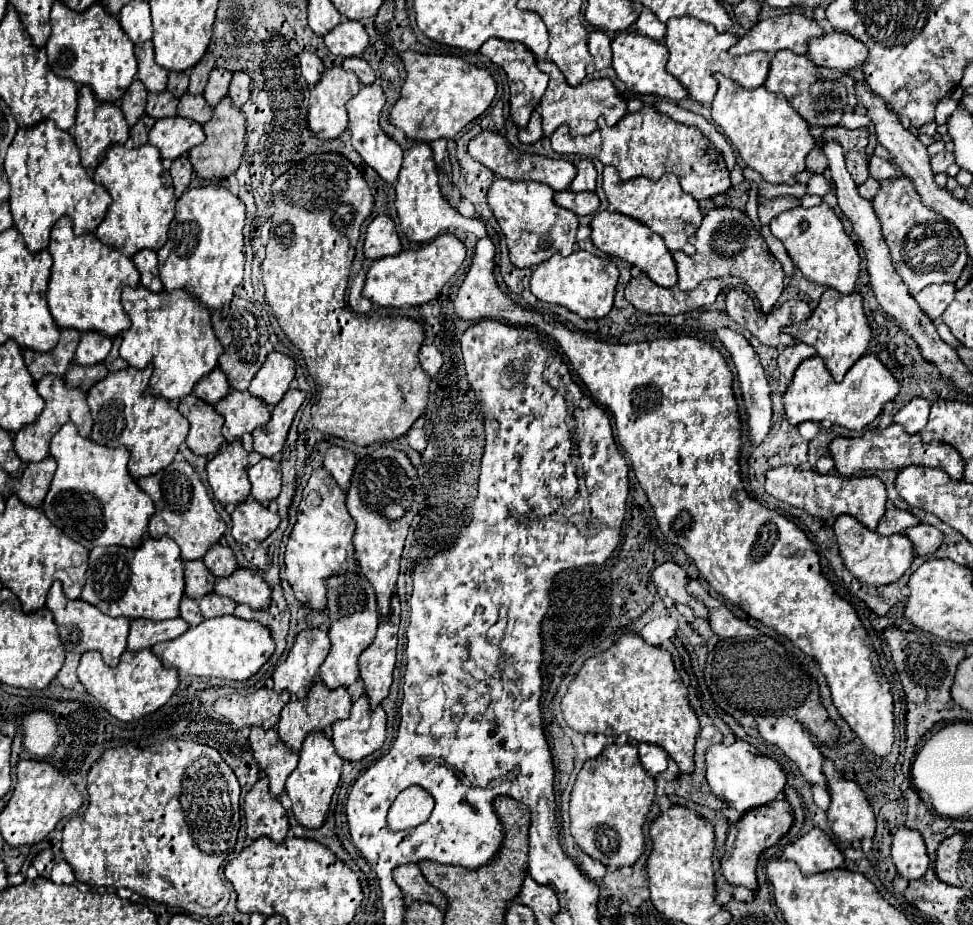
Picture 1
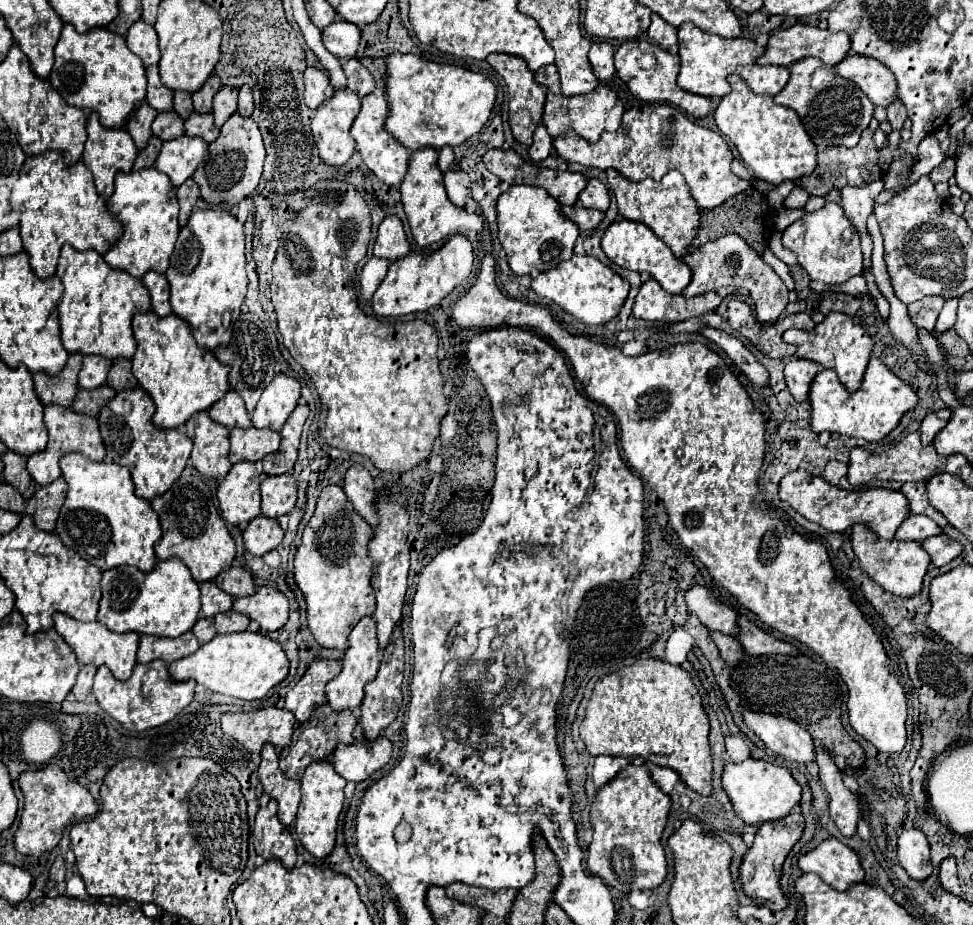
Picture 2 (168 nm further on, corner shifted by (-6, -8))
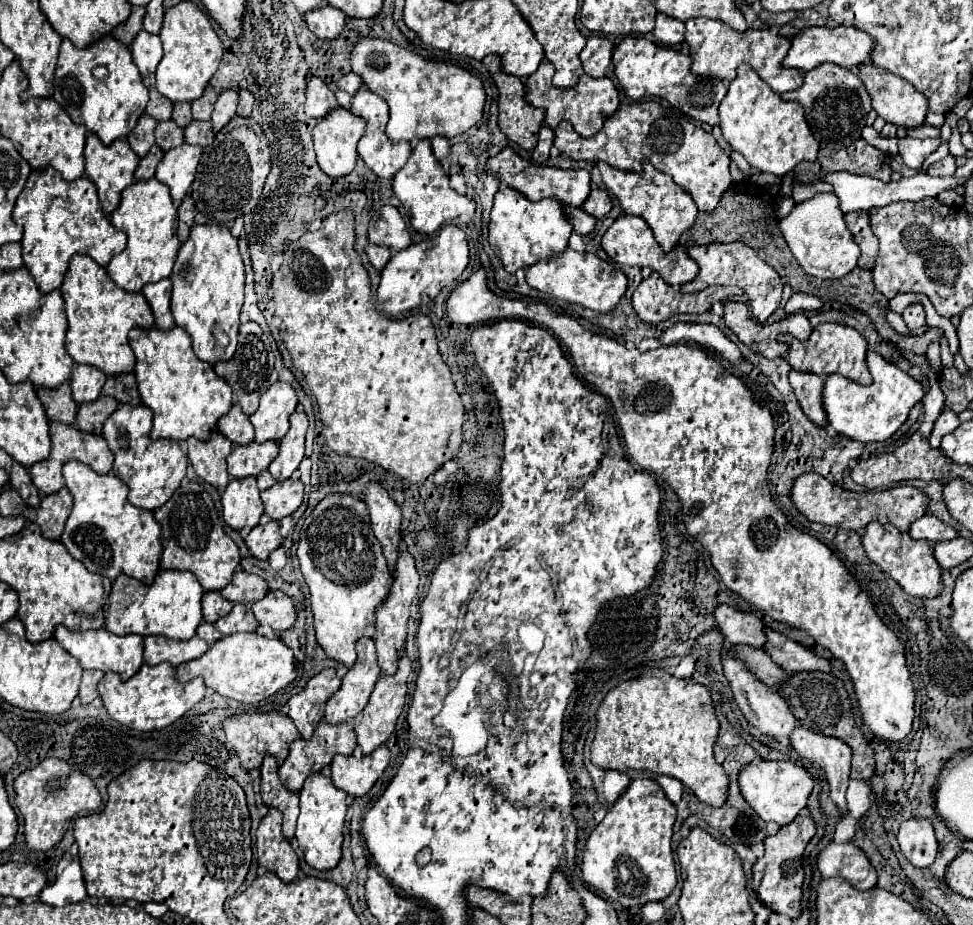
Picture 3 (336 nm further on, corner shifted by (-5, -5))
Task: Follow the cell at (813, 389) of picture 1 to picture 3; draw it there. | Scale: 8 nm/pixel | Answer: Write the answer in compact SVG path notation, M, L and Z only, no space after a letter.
M868 351L868 369L874 379L870 387L854 383L842 375L830 375L824 383L824 393L822 393L828 423L840 435L862 443L890 439L908 419L910 409L924 397L924 389L914 377L910 377L896 365L884 361L876 351Z

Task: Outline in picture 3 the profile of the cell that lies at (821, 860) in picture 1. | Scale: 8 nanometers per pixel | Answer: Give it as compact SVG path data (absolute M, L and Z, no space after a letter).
M830 843L816 861L822 877L844 877L856 889L868 891L876 887L876 869L854 843Z

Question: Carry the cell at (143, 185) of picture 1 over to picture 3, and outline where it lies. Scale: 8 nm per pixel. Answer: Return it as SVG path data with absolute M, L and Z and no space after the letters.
M158 179L138 181L122 191L120 207L110 215L110 223L128 235L126 249L106 267L110 279L124 291L138 293L144 285L170 277L180 241L176 237L176 207L170 191Z

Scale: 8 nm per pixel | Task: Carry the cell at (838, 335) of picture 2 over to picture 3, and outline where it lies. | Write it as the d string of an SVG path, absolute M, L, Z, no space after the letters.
M820 323L812 335L808 337L808 341L798 341L796 337L790 335L778 335L780 343L786 343L790 347L790 355L788 355L788 363L792 365L792 369L802 371L802 373L816 373L816 375L832 375L832 373L840 373L846 379L852 379L860 385L870 385L872 383L872 375L866 367L866 351L868 351L868 343L866 339L852 327L846 325L838 325L838 323Z

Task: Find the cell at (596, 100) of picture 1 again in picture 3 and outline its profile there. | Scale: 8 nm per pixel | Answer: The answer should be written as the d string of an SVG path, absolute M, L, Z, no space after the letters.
M542 59L540 61L540 67L536 73L532 73L526 81L524 81L524 87L526 87L526 103L530 103L532 107L542 107L546 111L546 119L544 123L552 129L558 127L558 123L562 119L570 121L574 131L582 137L588 137L588 135L594 135L604 119L602 115L612 115L616 109L618 109L618 89L614 87L612 79L610 77L600 77L600 79L592 79L588 75L582 75L580 81L574 85L574 87L568 87L568 89L558 89L552 85L552 75L554 75L554 67L550 65L550 61Z

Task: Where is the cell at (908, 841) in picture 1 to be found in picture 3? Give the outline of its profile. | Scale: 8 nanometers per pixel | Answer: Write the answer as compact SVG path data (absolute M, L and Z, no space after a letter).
M910 817L908 821L904 821L898 831L898 845L902 849L902 855L914 867L930 867L936 859L938 841L928 819Z

